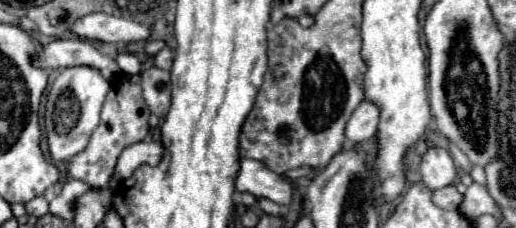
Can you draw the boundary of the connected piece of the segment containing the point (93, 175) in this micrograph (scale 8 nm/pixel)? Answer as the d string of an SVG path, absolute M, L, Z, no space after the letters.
M120 74L114 80L112 90L108 92L108 98L106 98L104 108L102 108L102 120L100 120L98 128L94 130L88 146L70 160L68 174L76 180L90 184L90 186L102 186L104 188L112 178L118 154L126 146L144 140L144 136L148 134L148 116L150 116L150 110L142 98L140 76Z

